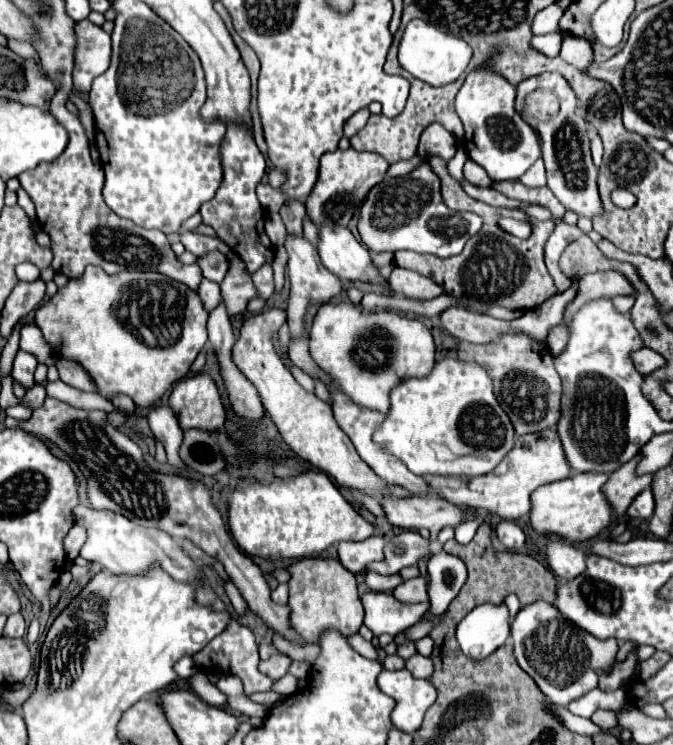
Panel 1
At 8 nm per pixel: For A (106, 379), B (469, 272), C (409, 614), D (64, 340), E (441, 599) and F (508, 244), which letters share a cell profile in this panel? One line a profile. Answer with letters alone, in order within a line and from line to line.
A D
B F
C
E

